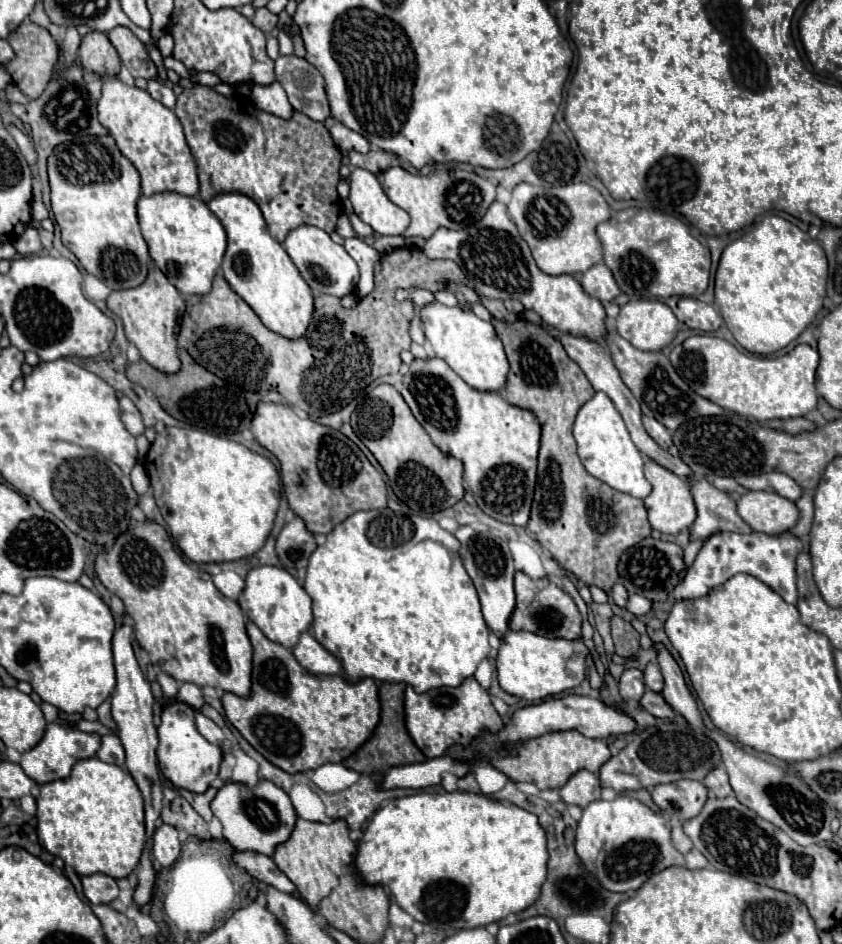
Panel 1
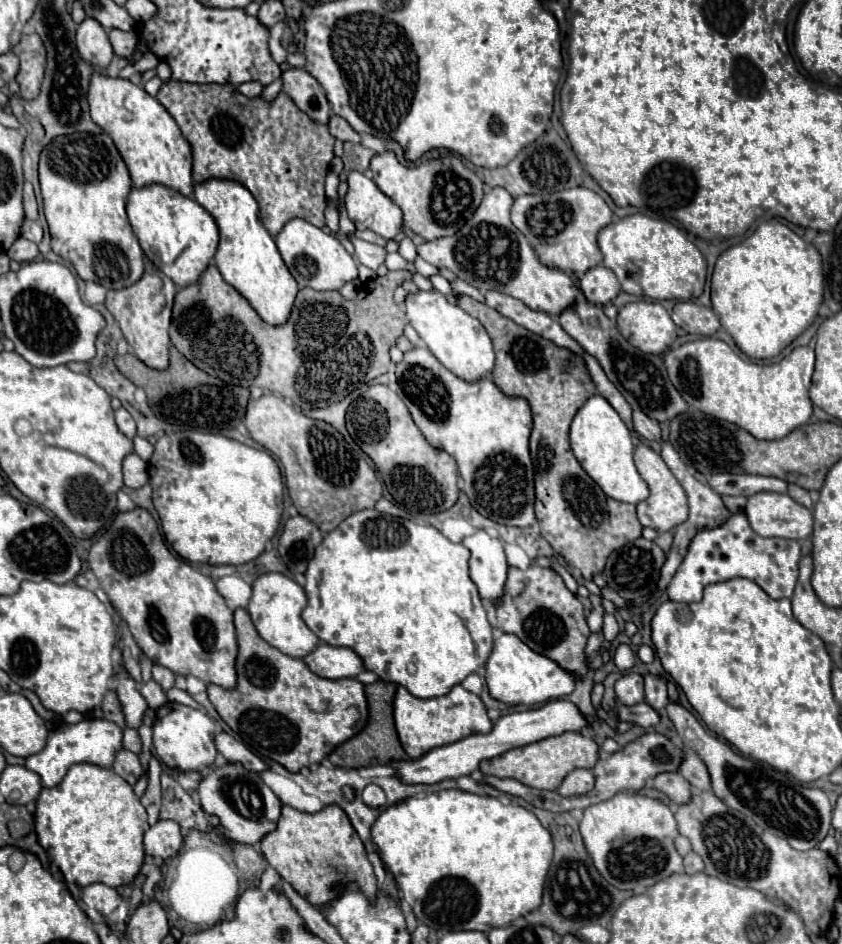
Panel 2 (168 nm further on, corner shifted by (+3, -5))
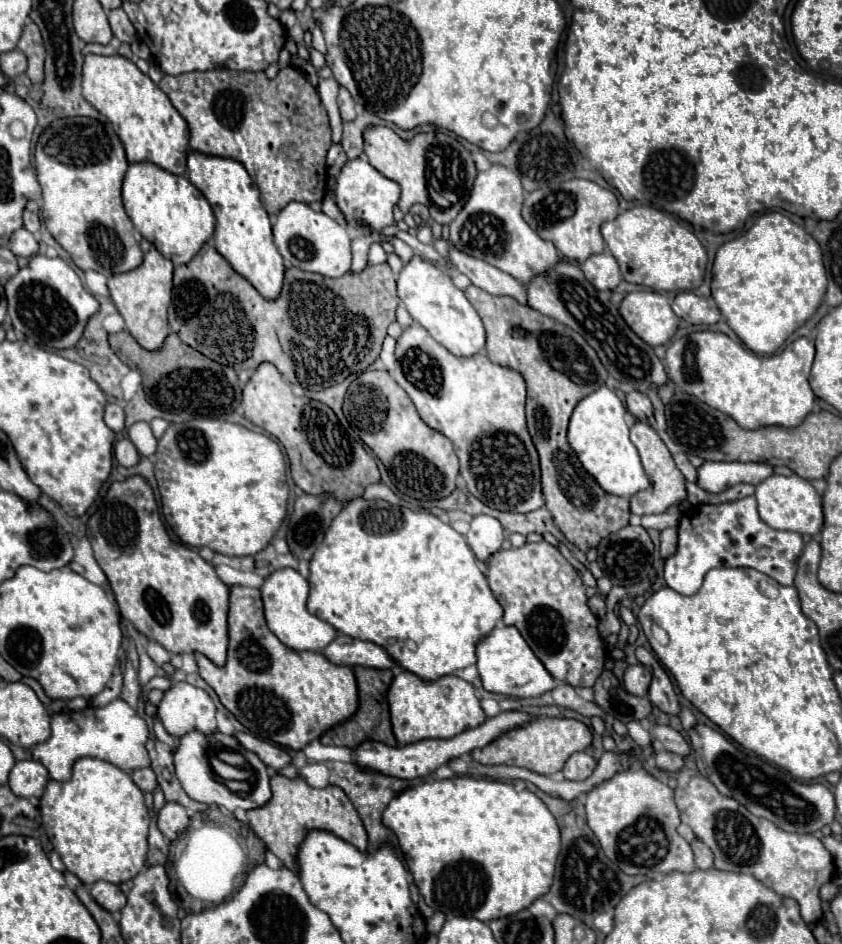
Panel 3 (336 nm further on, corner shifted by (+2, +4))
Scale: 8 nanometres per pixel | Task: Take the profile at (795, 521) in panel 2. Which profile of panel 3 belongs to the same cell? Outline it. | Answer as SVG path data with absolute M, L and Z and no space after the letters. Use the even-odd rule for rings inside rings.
M773 474L761 484L757 484L755 498L759 504L759 514L765 524L777 530L791 530L799 534L817 534L823 526L823 504L817 490L811 486L809 480L791 474L791 476L779 476Z

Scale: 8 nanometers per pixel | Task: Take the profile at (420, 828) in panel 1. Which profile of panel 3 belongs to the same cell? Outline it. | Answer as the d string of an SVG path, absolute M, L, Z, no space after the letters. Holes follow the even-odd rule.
M473 776L423 782L403 790L389 802L383 812L383 824L397 834L407 866L425 902L447 918L471 916L483 922L503 918L529 908L551 888L555 860L561 848L557 820L537 794L531 790L517 792L511 782Z

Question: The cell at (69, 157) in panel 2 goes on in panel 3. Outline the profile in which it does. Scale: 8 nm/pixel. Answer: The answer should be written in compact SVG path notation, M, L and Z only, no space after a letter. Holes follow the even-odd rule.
M61 118L51 122L39 136L35 146L35 170L43 190L41 216L51 236L69 252L75 266L81 270L95 270L103 276L129 272L143 262L143 252L135 240L135 230L125 214L121 202L121 184L127 172L127 158L121 140L113 126L105 120L95 118Z

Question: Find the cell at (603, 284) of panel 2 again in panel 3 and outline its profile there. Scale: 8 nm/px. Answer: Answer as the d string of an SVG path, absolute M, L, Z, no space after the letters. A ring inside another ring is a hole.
M609 252L589 256L581 264L581 270L587 276L587 280L591 280L591 284L599 290L615 290L617 284L623 280L619 264Z

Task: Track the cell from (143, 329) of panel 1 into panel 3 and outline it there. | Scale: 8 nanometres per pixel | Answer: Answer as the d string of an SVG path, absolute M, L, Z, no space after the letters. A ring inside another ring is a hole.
M141 240L143 248L143 262L141 266L133 268L131 272L115 274L109 278L107 286L111 290L111 300L115 302L119 314L125 320L125 328L131 332L131 336L147 350L159 350L169 334L169 324L167 324L167 308L171 306L173 300L173 272L174 266L171 260L163 258L157 248Z

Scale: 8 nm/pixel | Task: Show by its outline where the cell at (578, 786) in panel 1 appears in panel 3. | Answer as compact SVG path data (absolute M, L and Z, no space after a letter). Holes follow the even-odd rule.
M575 752L563 766L563 774L567 780L585 780L593 774L597 760L589 752Z

